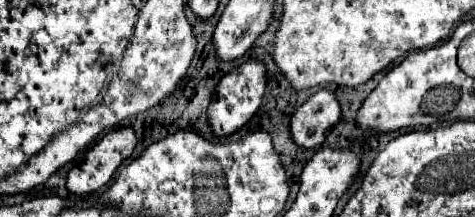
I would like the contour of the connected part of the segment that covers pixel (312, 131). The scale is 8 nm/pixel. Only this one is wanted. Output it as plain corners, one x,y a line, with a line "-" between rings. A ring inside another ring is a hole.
321,89
313,97
309,97
291,117
291,139
303,149
319,147
325,141
329,127
333,127
339,117
341,109
335,93

